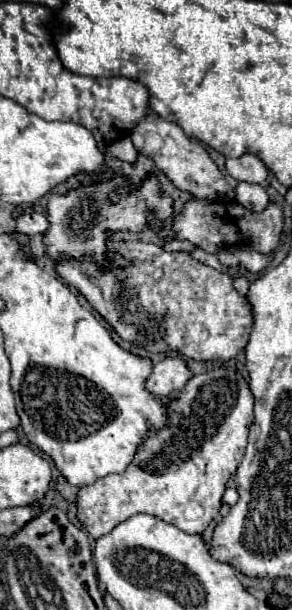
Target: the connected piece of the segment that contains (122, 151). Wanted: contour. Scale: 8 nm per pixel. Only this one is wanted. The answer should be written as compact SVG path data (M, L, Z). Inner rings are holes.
M127 135L119 137L117 141L113 141L107 149L109 149L109 153L111 153L113 157L117 157L117 159L121 159L121 161L125 161L125 163L131 163L131 165L137 161L137 155L139 155Z

